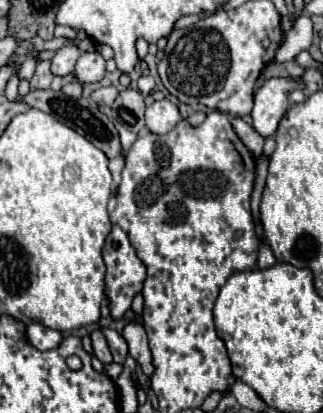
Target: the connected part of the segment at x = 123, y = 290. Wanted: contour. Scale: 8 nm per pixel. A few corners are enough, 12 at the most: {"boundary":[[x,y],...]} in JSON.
{"boundary":[[112,227],[102,253],[106,297],[120,319],[142,291],[146,265]]}

